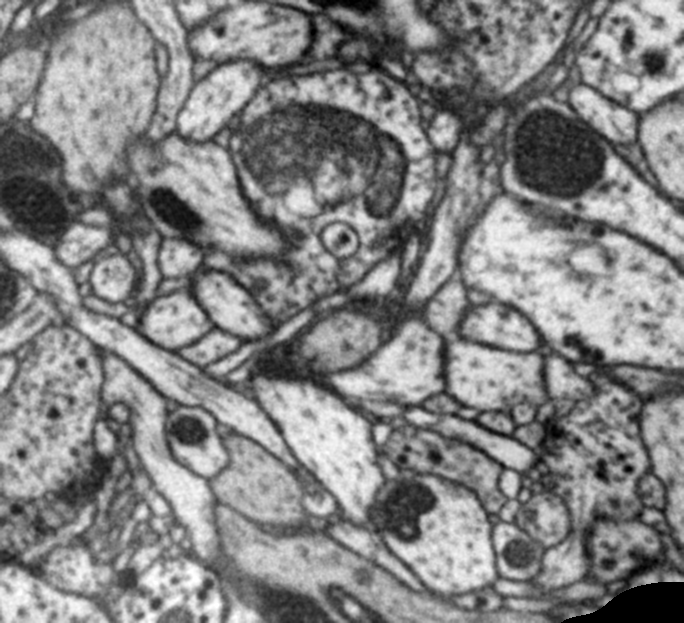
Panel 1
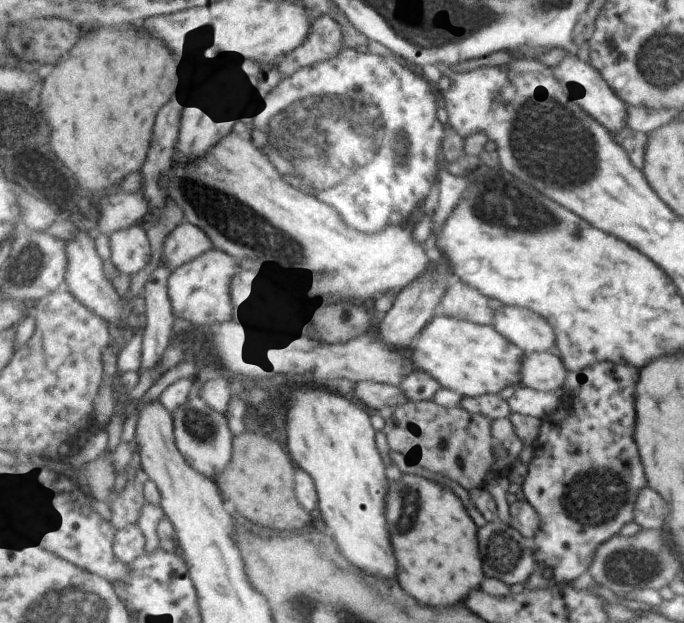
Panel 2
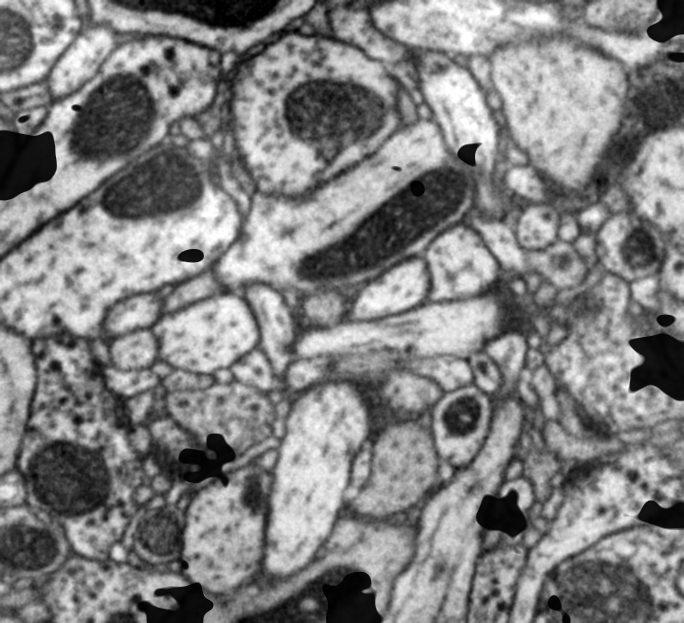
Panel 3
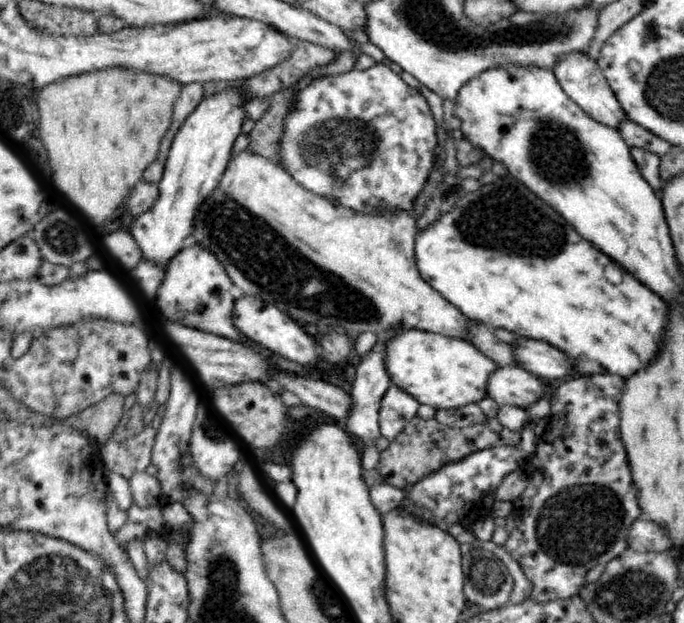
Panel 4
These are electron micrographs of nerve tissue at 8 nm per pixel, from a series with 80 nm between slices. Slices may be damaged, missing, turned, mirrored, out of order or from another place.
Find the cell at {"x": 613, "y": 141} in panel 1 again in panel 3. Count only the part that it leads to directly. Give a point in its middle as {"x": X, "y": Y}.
{"x": 80, "y": 61}

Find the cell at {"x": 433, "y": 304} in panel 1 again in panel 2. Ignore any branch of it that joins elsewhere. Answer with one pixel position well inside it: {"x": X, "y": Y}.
{"x": 463, "y": 303}

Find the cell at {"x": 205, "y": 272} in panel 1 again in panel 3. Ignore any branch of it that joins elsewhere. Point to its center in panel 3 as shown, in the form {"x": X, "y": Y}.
{"x": 402, "y": 286}

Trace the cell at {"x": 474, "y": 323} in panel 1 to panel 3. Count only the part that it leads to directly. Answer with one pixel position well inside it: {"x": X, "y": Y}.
{"x": 133, "y": 314}

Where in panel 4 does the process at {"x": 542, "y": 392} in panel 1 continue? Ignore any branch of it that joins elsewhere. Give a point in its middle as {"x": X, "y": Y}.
{"x": 449, "y": 374}

